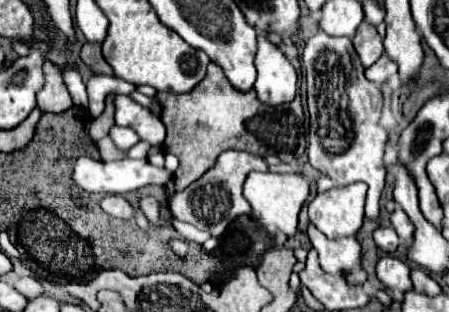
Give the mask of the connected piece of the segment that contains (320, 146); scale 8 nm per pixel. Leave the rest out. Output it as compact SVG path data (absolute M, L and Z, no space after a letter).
M318 31L308 39L304 47L304 63L302 63L306 83L308 83L308 109L310 109L310 147L308 159L310 165L330 179L334 179L340 187L348 183L366 183L368 199L366 199L366 217L376 219L380 215L380 195L384 189L384 147L386 147L386 131L380 127L380 111L382 111L382 93L380 89L364 77L364 67L358 59L358 53L350 41L350 37L332 37L324 31Z

